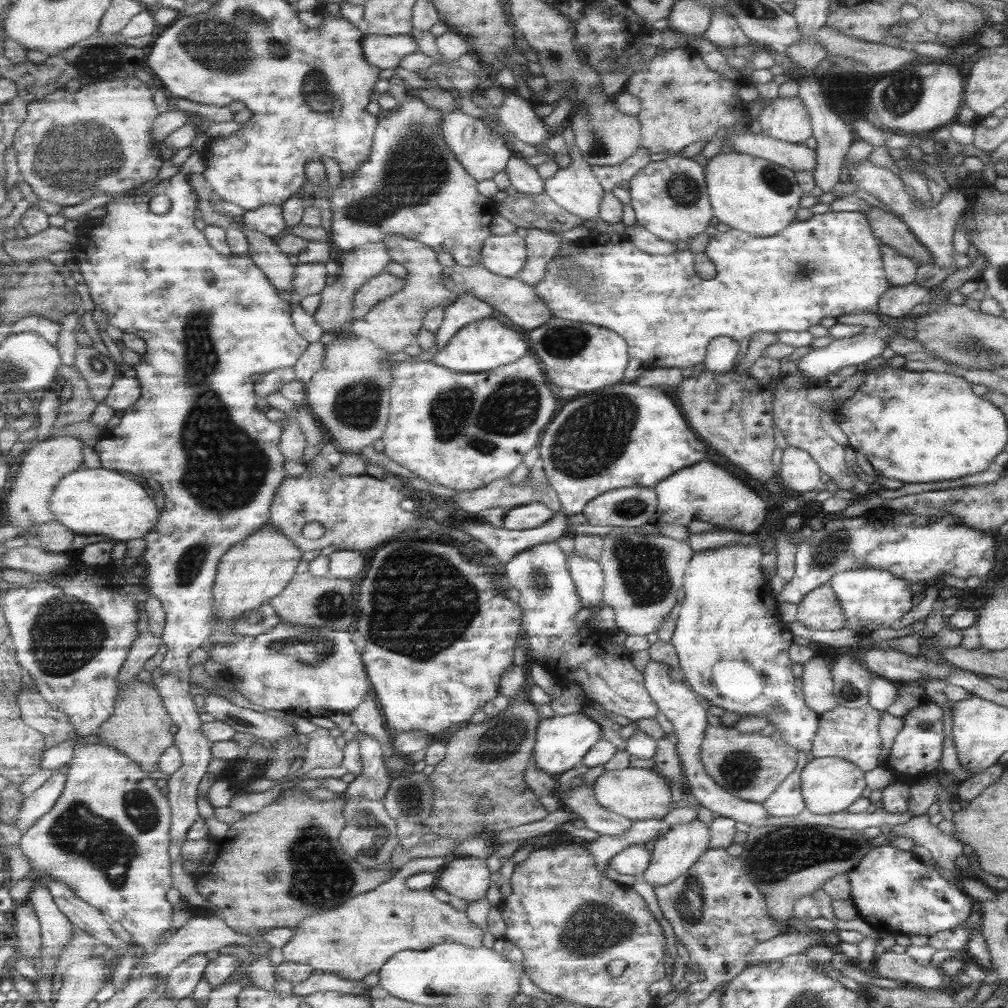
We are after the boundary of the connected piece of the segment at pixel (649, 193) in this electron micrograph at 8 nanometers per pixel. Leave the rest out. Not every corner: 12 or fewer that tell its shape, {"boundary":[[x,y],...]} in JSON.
{"boundary":[[650,161],[630,181],[636,220],[687,242],[714,218],[697,161]]}

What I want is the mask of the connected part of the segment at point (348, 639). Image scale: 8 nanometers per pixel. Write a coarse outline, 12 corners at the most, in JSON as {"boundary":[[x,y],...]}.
{"boundary":[[282,622],[209,656],[264,710],[350,714],[353,630]]}

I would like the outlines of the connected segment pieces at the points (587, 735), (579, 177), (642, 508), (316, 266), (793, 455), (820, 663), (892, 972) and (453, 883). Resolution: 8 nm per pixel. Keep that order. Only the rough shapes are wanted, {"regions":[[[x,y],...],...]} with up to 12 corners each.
{"regions":[[[585,713],[538,725],[532,758],[558,777],[601,738]],[[591,166],[561,168],[544,182],[564,210],[596,219],[604,196]],[[650,487],[609,490],[582,514],[597,531],[658,522]],[[319,260],[297,265],[293,286],[300,300],[322,294],[328,268]],[[786,447],[776,474],[799,495],[820,486],[810,453]],[[816,654],[803,665],[801,693],[816,714],[839,704],[832,660]],[[884,951],[873,966],[882,978],[940,990],[945,975],[906,951]],[[453,857],[437,887],[464,900],[480,900],[490,886],[486,862]]]}

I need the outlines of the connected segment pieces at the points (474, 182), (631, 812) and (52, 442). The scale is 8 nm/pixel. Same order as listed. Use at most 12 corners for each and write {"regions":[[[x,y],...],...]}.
{"regions":[[[408,92],[333,192],[343,254],[404,235],[481,262],[494,202]],[[652,769],[596,779],[596,801],[634,820],[664,818],[675,802]],[[51,436],[24,458],[7,497],[24,535],[10,550],[46,548],[34,533],[56,522],[51,498],[84,464],[84,441]]]}

